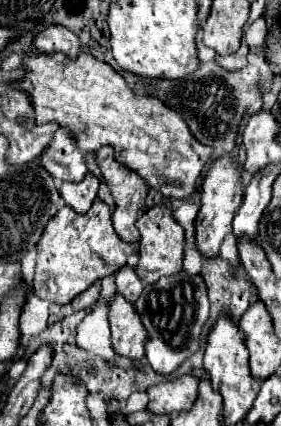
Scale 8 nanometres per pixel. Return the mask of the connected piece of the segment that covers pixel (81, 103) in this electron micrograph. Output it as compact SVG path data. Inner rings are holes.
M50 25L36 35L34 47L78 57L68 59L64 55L42 53L22 59L28 75L20 81L20 87L32 95L36 123L58 121L62 127L70 127L82 151L98 151L102 145L114 145L116 159L134 169L164 197L186 199L198 191L204 165L214 149L202 145L192 135L180 111L170 109L154 95L136 95L118 71L92 57L90 51L82 51L80 37L62 25Z

